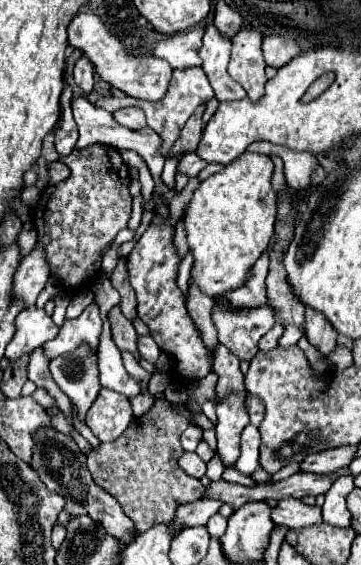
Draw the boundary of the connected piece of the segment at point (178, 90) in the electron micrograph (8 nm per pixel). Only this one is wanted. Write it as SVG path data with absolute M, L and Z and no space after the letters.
M193 67L193 69L185 69L185 71L175 71L173 73L173 79L171 79L171 85L169 85L169 91L167 95L163 97L163 101L159 103L139 103L137 99L131 99L131 97L101 97L94 104L113 113L120 108L135 106L141 107L147 115L147 125L161 137L161 147L159 147L159 153L167 159L169 157L169 151L173 147L173 143L177 141L179 137L179 131L183 129L183 125L187 123L187 119L193 115L193 111L201 105L201 103L207 103L209 99L213 99L213 89L207 81L207 75L203 73L201 67Z

